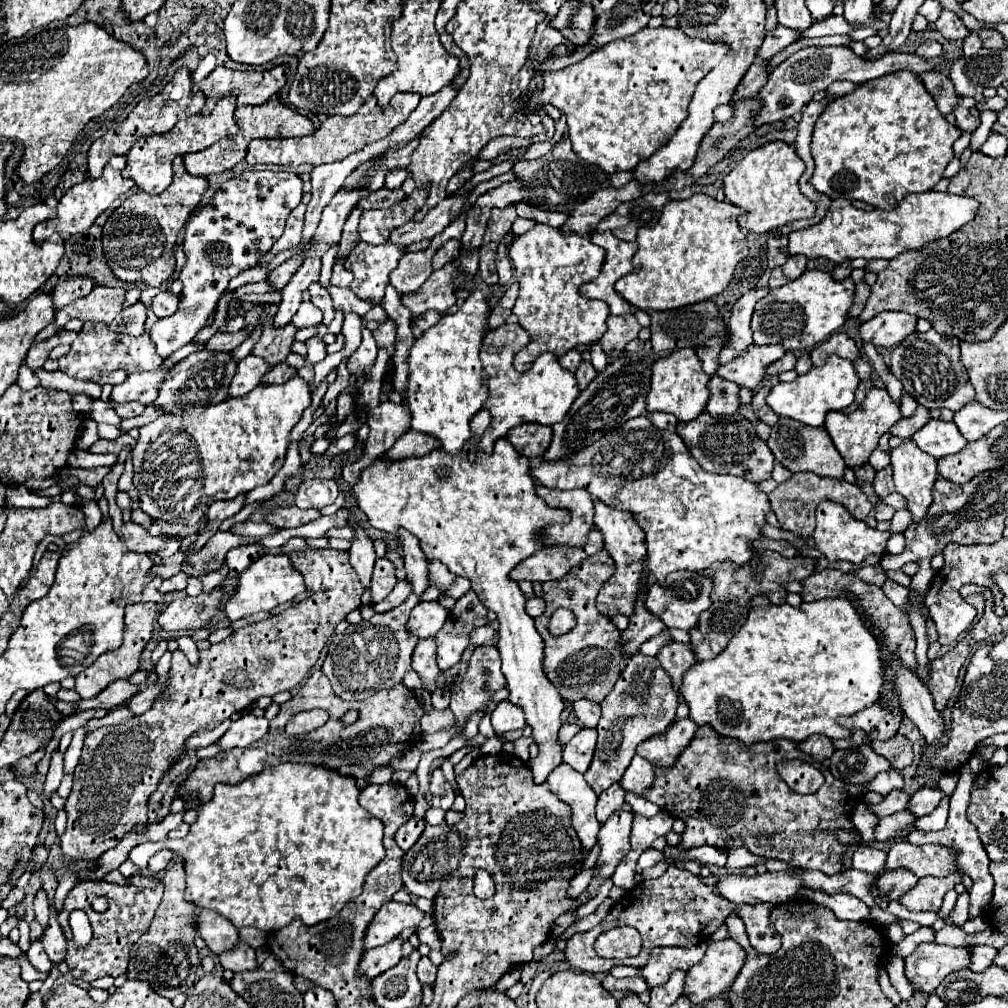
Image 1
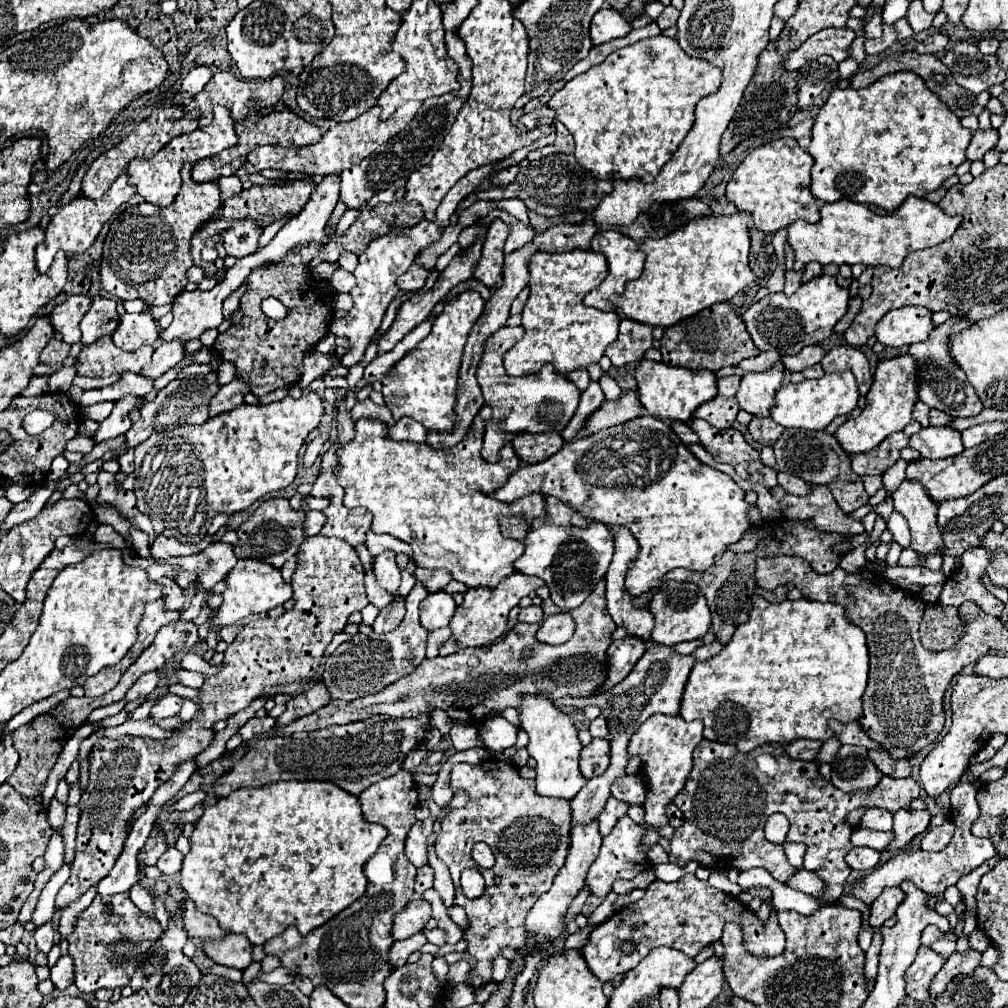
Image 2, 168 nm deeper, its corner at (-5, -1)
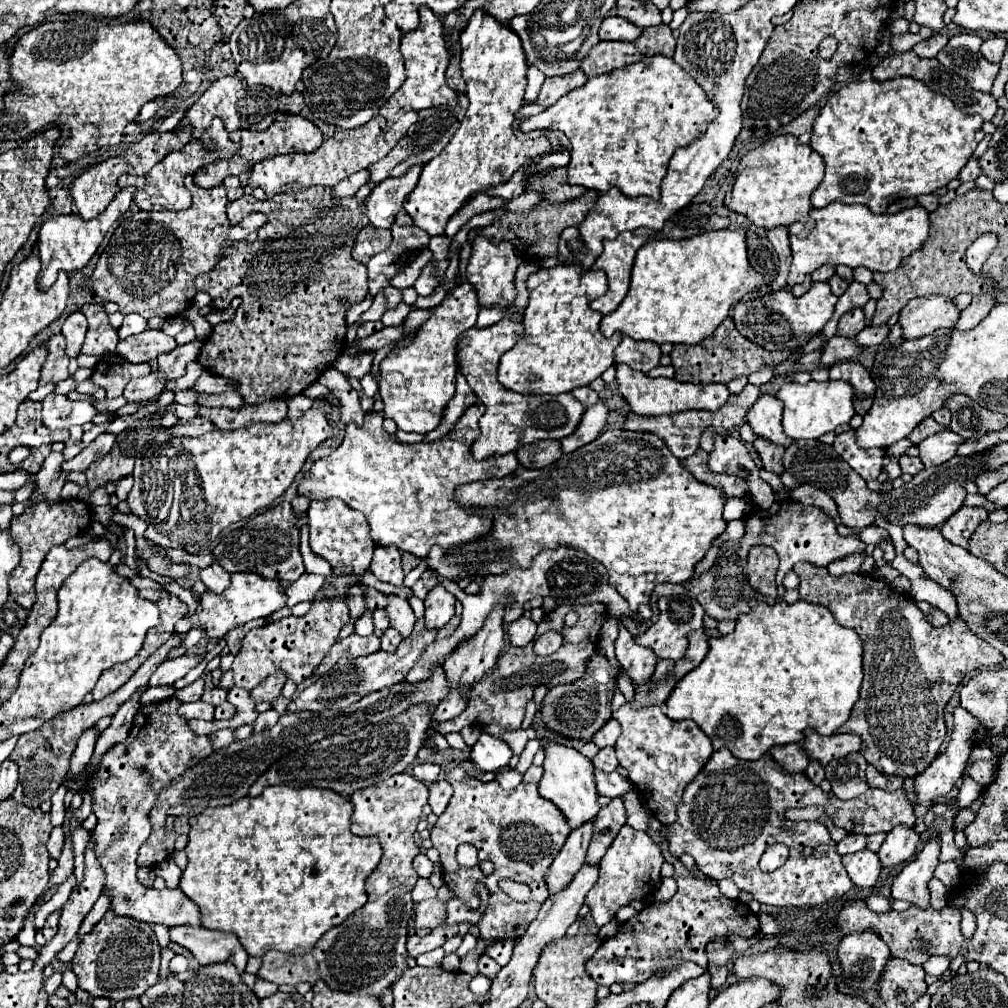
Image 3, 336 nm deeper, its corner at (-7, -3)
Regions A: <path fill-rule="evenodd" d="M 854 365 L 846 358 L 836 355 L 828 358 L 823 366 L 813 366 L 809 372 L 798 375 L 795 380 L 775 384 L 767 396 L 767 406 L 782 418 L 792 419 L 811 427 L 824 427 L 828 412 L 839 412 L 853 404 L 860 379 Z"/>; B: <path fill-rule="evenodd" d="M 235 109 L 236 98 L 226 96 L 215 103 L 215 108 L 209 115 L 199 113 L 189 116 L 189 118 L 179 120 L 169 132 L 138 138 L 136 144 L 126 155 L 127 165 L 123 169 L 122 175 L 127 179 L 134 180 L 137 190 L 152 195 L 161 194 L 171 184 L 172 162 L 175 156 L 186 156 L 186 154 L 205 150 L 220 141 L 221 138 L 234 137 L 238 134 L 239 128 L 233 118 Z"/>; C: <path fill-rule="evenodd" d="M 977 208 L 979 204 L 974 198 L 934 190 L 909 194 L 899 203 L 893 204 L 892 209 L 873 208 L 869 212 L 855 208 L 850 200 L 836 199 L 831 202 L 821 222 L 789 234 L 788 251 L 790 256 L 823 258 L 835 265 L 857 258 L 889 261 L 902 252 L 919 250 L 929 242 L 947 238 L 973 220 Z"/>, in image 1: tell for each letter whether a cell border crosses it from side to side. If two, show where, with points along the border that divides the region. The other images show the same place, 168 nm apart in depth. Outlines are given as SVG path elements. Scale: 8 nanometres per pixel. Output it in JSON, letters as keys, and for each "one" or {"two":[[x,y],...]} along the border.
{"A":"one","B":"one","C":"one"}

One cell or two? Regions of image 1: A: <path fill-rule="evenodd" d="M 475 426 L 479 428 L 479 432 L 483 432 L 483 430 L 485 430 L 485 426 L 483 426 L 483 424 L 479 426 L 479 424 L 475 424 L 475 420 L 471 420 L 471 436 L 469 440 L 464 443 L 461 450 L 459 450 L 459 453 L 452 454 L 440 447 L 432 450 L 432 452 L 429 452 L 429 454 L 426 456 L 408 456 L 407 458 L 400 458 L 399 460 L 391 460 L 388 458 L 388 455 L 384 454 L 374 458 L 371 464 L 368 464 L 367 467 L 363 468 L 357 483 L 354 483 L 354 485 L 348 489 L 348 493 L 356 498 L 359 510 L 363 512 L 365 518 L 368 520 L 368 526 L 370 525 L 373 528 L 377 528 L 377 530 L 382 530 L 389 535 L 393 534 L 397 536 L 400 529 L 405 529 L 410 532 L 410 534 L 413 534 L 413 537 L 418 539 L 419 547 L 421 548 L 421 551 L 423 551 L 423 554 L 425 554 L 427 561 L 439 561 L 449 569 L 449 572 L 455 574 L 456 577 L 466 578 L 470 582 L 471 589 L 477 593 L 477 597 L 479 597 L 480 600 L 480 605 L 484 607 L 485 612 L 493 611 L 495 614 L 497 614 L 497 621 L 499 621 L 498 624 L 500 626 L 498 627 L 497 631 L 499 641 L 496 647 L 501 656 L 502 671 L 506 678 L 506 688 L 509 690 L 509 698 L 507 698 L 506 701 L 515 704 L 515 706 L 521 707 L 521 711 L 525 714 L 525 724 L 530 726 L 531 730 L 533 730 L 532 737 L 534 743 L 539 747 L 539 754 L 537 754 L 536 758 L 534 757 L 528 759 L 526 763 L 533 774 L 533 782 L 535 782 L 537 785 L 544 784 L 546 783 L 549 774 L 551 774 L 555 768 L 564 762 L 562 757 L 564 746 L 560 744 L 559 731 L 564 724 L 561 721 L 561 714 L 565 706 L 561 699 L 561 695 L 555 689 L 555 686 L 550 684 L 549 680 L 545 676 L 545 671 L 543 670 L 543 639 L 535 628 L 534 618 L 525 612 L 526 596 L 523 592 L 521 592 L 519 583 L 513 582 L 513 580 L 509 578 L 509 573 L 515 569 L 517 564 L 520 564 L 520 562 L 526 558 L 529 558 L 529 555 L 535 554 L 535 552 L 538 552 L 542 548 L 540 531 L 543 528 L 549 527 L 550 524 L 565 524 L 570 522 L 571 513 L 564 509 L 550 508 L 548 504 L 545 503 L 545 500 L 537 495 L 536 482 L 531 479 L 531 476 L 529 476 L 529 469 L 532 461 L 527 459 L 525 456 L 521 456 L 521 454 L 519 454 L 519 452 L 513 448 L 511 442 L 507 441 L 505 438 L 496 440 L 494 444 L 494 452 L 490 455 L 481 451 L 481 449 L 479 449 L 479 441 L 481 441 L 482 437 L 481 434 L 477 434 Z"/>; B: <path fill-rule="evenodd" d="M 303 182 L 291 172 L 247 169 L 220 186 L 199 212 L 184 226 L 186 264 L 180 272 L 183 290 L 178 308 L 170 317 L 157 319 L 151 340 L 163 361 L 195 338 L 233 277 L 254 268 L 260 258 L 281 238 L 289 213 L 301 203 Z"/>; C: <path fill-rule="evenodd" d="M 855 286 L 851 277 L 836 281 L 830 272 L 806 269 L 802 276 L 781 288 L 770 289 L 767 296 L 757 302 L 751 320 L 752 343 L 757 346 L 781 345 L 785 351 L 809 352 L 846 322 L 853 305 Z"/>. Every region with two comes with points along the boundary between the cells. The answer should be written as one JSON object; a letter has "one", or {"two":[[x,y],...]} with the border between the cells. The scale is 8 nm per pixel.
{"A":"one","B":"one","C":"one"}

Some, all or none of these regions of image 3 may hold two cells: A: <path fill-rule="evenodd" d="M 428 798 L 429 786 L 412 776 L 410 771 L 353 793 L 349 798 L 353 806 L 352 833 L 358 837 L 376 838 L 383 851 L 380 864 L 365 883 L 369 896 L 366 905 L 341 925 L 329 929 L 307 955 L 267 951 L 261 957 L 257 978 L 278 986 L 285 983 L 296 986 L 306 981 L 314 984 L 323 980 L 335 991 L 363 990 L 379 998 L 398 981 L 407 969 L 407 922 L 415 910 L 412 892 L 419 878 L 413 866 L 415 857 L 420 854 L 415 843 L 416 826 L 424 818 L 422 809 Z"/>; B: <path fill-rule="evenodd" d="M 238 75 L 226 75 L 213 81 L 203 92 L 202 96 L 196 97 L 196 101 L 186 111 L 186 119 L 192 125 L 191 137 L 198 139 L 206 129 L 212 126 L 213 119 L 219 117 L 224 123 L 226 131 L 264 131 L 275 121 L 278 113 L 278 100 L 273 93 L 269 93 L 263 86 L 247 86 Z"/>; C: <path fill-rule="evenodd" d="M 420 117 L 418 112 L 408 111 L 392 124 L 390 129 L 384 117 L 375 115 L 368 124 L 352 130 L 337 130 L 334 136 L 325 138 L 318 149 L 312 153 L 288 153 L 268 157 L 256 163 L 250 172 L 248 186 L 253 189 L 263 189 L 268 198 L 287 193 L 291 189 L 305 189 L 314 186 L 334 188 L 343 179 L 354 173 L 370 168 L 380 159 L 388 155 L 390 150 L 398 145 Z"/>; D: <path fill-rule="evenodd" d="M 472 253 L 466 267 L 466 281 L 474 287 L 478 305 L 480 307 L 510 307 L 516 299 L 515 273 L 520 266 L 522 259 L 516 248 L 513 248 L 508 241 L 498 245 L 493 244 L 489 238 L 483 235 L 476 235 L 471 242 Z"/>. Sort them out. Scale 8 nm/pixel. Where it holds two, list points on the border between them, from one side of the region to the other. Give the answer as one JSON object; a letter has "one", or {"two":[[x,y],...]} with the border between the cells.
{"A":"one","B":"one","C":"one","D":"one"}

